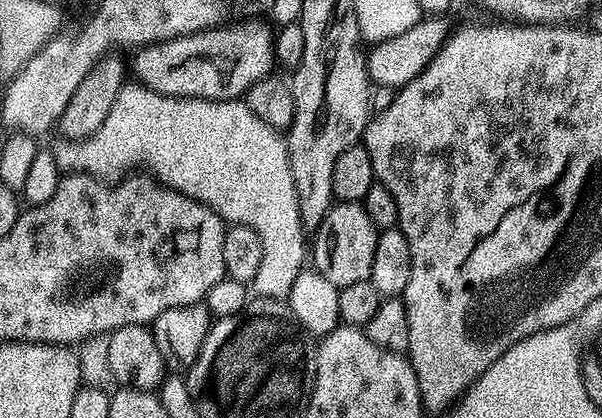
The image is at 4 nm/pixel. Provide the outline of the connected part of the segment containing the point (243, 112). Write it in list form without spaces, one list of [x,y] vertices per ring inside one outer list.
[[[138,82],[124,83],[123,88],[117,94],[117,102],[113,102],[109,115],[106,116],[105,122],[101,122],[101,130],[97,130],[89,138],[78,142],[73,140],[60,139],[59,145],[53,148],[55,153],[55,161],[57,166],[67,174],[73,172],[86,172],[88,176],[97,176],[101,180],[108,182],[118,182],[128,174],[134,173],[144,164],[146,171],[154,176],[160,184],[177,190],[181,194],[185,194],[194,200],[200,200],[203,204],[211,205],[211,209],[221,217],[228,225],[240,224],[241,226],[249,226],[253,230],[257,230],[257,234],[261,238],[261,266],[257,269],[257,278],[253,285],[253,292],[256,297],[265,300],[281,300],[286,301],[289,290],[293,290],[293,281],[296,280],[297,274],[301,274],[305,270],[306,262],[309,260],[309,240],[303,230],[301,222],[301,210],[297,202],[297,190],[293,186],[293,174],[289,170],[289,154],[287,153],[286,139],[274,128],[271,128],[261,118],[257,118],[257,114],[253,114],[253,110],[249,110],[249,106],[242,100],[195,100],[191,96],[163,96],[159,92],[154,92],[151,88],[145,88]]]

